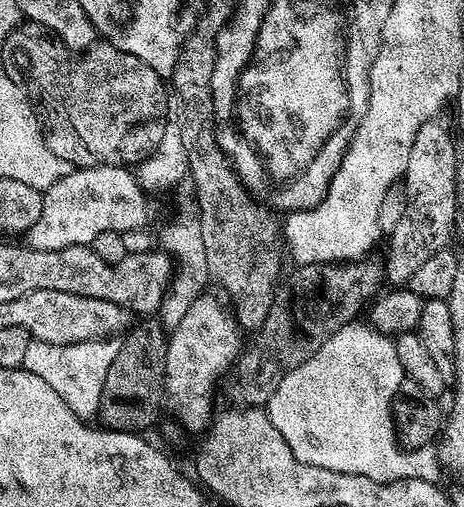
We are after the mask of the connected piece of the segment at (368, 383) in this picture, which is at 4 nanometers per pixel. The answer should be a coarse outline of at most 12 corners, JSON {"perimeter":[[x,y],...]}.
{"perimeter":[[340,326],[267,407],[308,466],[437,482],[407,450],[397,343]]}

